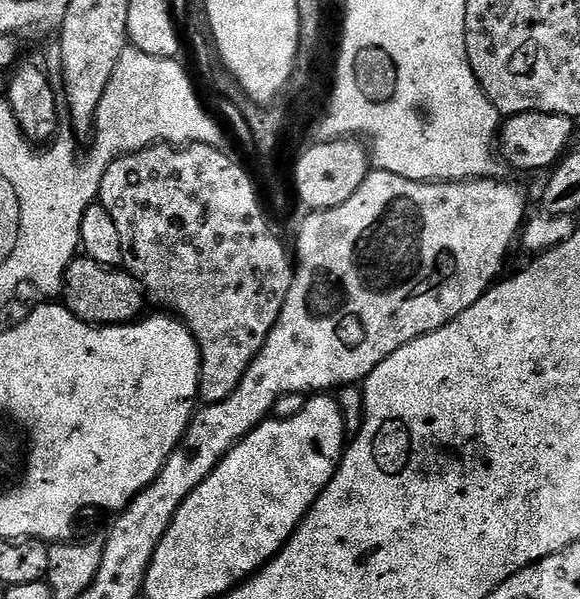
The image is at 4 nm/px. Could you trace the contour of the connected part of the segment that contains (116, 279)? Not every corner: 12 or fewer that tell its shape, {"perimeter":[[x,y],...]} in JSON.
{"perimeter":[[88,257],[65,271],[63,303],[84,323],[131,323],[147,299],[128,271]]}

